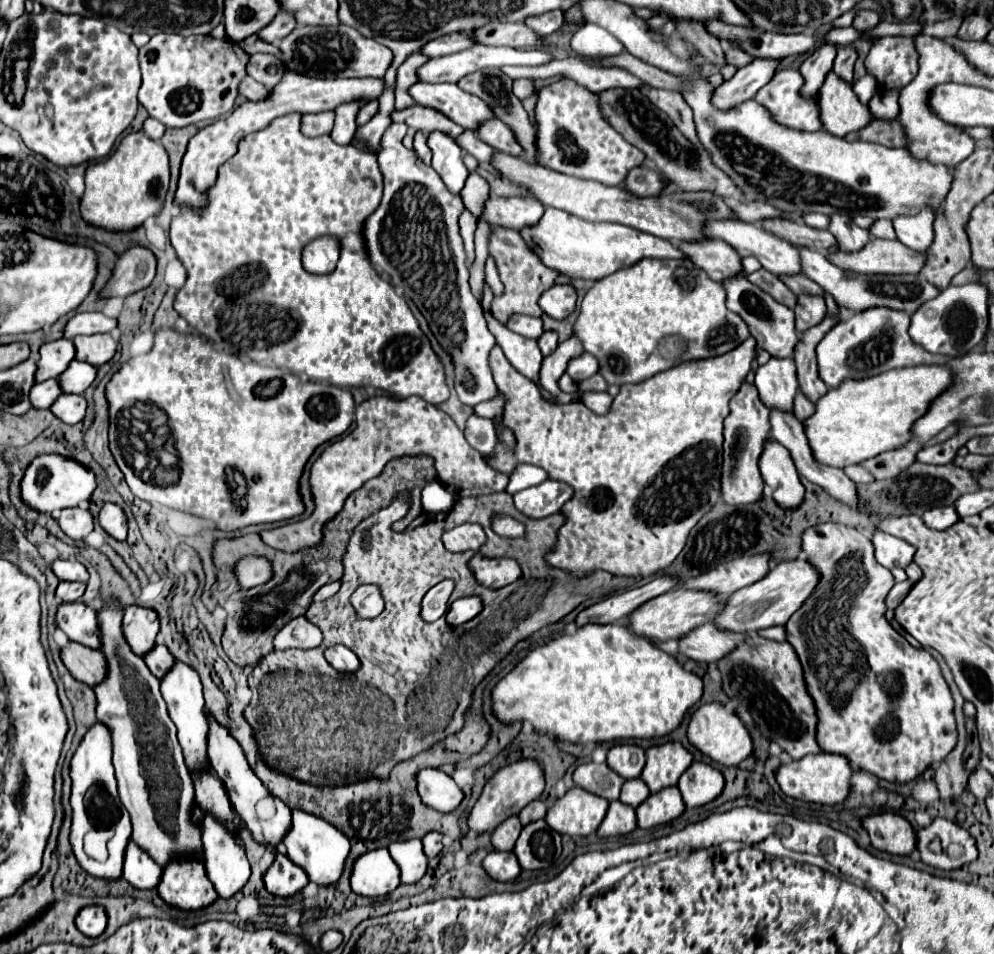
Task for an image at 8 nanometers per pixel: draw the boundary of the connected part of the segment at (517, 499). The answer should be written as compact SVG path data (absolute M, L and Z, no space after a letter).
M544 481L536 487L518 491L512 495L514 507L532 519L542 519L554 513L560 513L566 501L570 501L574 489L560 481Z

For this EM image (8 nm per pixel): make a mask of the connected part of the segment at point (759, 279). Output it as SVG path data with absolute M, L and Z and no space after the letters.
M760 269L760 271L756 271L756 273L752 273L750 277L748 277L748 281L752 281L756 287L760 287L760 289L764 289L768 295L772 295L772 297L776 297L776 301L778 303L782 303L782 305L788 305L790 309L794 309L796 307L796 301L798 301L798 297L776 277L776 275L772 275L772 273L768 273L766 269Z

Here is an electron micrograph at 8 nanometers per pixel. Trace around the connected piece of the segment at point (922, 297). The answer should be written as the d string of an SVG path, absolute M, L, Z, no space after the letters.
M800 249L802 255L802 267L806 277L810 277L812 281L816 281L828 295L832 295L832 299L844 307L850 313L860 313L864 309L872 309L872 307L888 307L888 309L896 309L896 311L906 311L906 313L914 313L924 301L930 301L932 297L936 297L940 291L930 285L924 277L918 275L848 275L844 273L840 267L832 265L822 253L814 251L814 249Z

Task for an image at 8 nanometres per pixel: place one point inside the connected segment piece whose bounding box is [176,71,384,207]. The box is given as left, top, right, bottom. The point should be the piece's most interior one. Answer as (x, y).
(210, 147)

